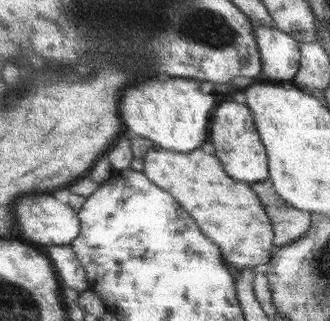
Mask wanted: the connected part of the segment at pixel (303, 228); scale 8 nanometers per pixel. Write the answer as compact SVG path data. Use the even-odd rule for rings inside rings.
M265 180L250 184L264 204L264 209L272 220L275 229L273 245L282 245L299 240L312 227L312 213L301 211L284 200L276 192L271 181Z

